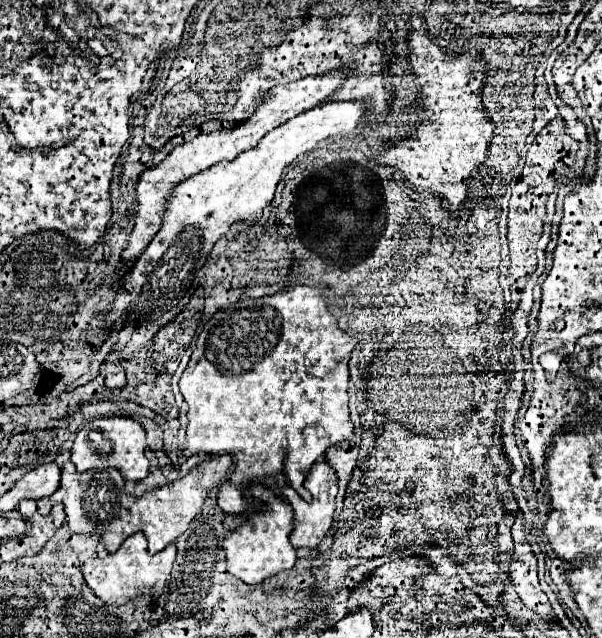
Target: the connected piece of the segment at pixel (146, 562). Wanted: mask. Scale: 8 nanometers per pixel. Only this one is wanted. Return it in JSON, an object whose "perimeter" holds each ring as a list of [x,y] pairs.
{"perimeter":[[[137,532],[129,536],[115,554],[109,554],[105,558],[87,560],[81,572],[83,572],[87,586],[93,590],[93,594],[109,606],[123,606],[129,600],[135,600],[141,596],[151,596],[151,602],[157,602],[169,584],[171,570],[177,558],[177,548],[175,544],[169,544],[165,550],[151,556],[145,546],[147,542],[145,542],[143,532]]]}

